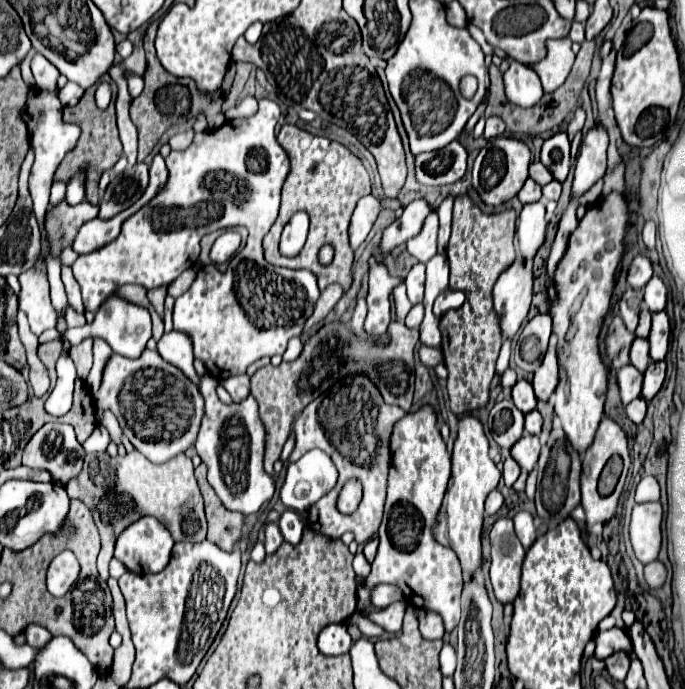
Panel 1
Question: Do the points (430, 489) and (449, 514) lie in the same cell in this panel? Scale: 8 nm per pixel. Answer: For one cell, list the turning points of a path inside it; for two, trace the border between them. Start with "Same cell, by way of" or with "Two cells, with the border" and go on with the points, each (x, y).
Two cells, with the border (451, 456), (451, 478), (442, 505), (437, 513), (432, 534), (433, 539), (436, 539), (438, 544), (452, 548), (456, 553)

